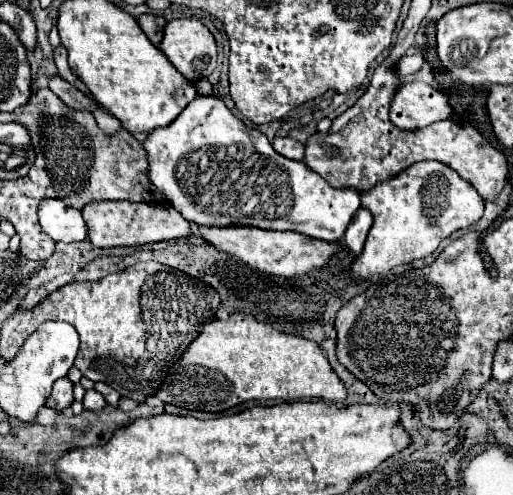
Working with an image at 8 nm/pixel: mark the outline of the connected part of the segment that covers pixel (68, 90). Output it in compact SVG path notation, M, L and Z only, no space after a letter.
M49 76L49 88L69 106L75 110L93 110L97 106L97 102L93 102L93 98L87 98L83 92L79 92L75 86L71 86L69 82L65 82L61 76Z

